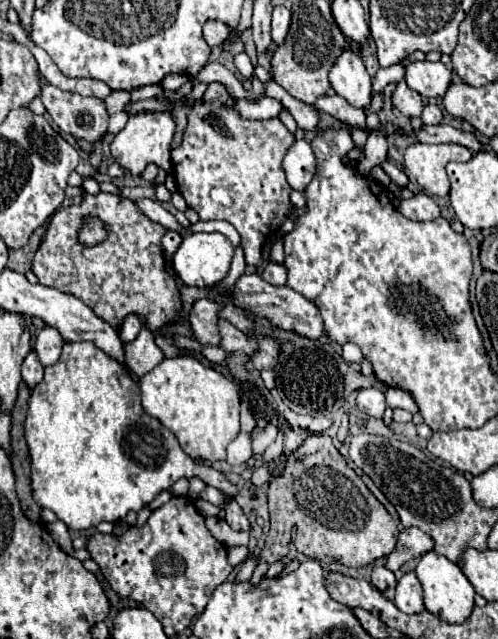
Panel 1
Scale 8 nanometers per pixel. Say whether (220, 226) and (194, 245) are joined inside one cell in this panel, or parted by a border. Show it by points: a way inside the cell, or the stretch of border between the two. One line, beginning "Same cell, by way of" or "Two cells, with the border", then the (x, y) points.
Two cells, with the border (183, 238), (186, 238), (187, 236), (190, 236), (192, 233), (197, 232), (218, 232), (222, 233), (222, 235), (225, 235), (235, 248)

